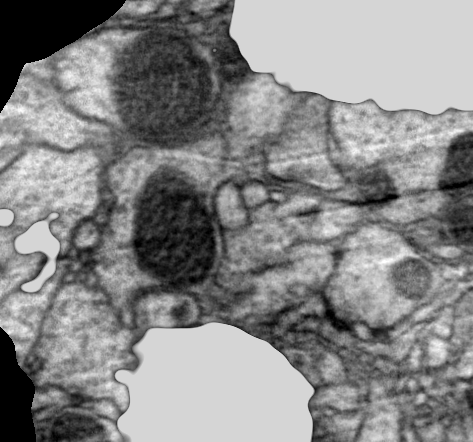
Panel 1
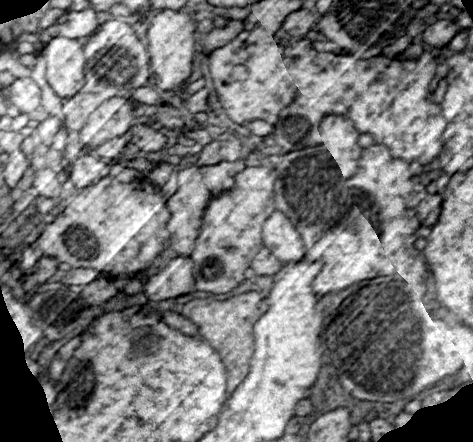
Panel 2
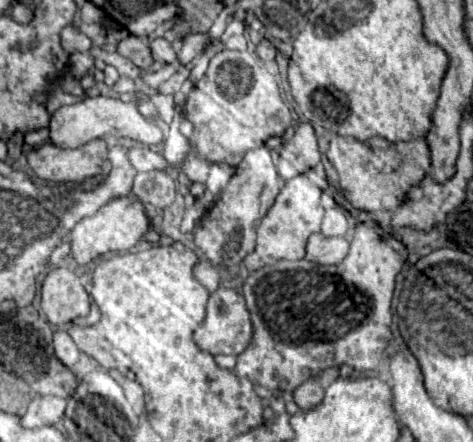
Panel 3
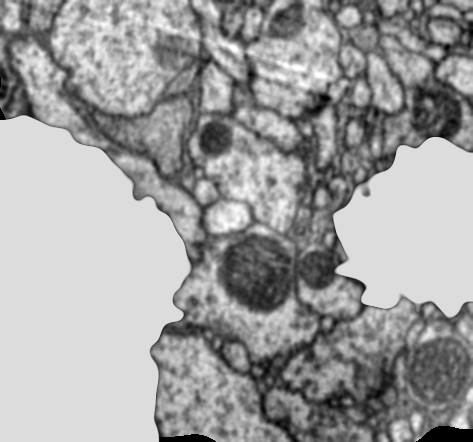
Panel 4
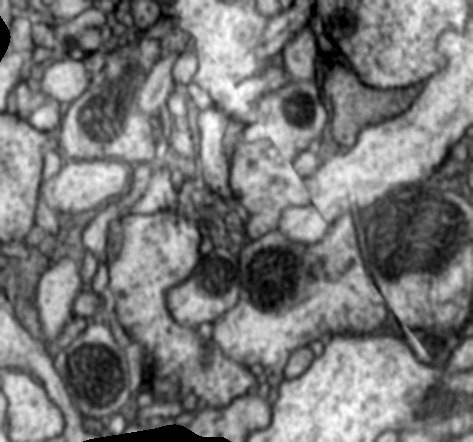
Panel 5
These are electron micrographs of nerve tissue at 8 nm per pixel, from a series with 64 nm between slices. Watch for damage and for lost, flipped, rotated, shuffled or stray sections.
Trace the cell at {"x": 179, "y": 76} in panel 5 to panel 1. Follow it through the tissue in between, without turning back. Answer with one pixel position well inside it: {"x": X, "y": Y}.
{"x": 400, "y": 346}

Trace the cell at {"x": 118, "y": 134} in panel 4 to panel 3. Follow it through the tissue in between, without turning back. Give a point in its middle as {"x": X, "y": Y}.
{"x": 373, "y": 179}

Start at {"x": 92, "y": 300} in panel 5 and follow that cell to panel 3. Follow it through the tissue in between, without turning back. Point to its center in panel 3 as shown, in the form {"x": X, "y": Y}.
{"x": 64, "y": 346}

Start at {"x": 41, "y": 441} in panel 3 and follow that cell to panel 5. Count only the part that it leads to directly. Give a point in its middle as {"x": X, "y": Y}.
{"x": 31, "y": 417}

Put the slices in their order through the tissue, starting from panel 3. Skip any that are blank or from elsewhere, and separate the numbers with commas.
3, 1, 2, 4, 5

